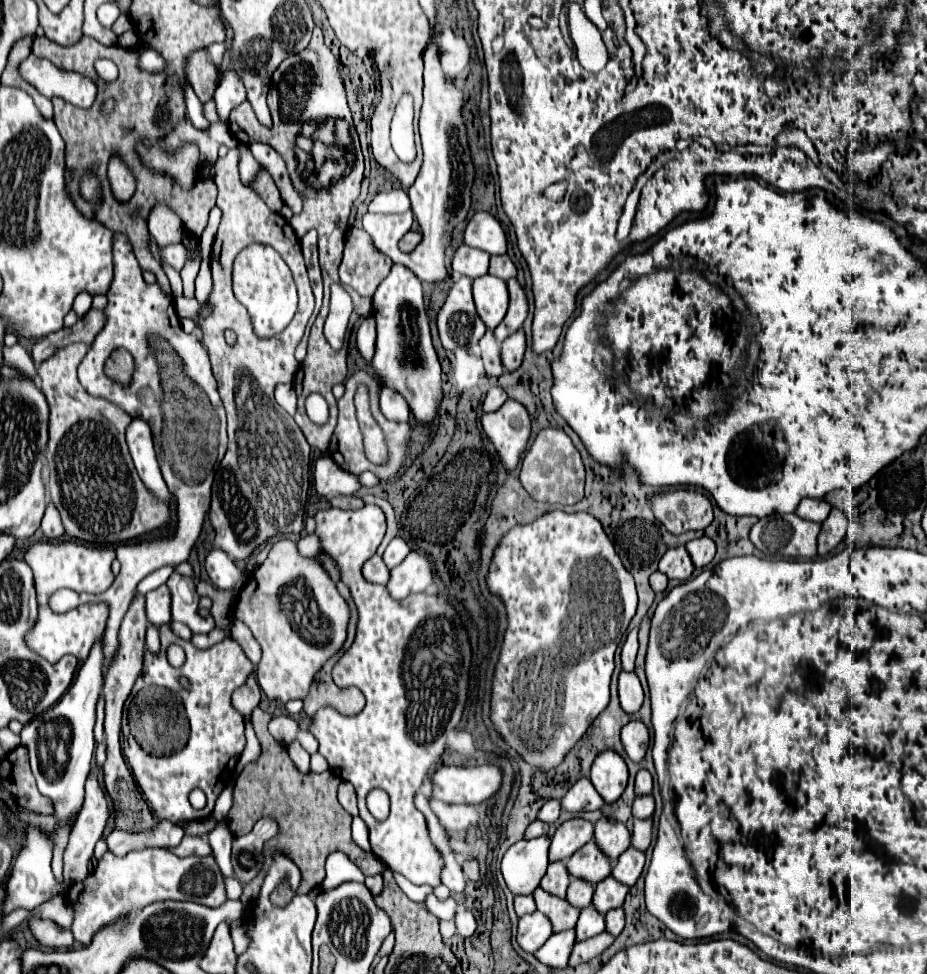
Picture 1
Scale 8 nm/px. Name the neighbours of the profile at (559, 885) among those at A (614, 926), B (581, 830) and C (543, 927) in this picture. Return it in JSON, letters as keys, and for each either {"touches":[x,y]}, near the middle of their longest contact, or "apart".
{"A":"apart","B":{"touches":[557,860]},"C":"apart"}

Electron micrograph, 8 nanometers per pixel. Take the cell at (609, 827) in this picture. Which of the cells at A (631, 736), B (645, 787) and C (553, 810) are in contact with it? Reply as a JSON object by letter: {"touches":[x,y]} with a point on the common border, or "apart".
{"A":"apart","B":"apart","C":"apart"}

